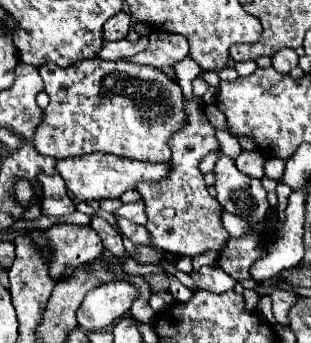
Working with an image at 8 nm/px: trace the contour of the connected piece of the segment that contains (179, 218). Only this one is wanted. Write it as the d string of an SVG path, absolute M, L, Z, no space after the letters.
M185 99L185 105L189 111L189 125L169 139L169 147L173 151L173 159L169 161L173 163L173 175L165 183L137 183L136 190L142 197L149 219L145 229L149 231L151 241L165 251L199 255L207 249L215 249L221 253L229 233L221 225L221 205L207 193L203 173L197 167L209 151L219 149L219 141L215 137L215 129L199 111L199 105L193 99Z

